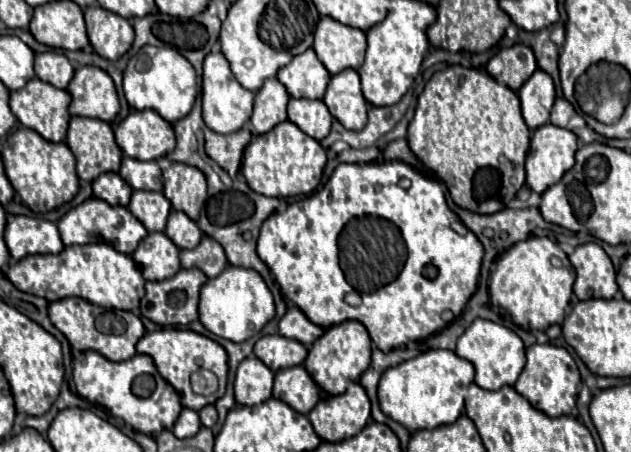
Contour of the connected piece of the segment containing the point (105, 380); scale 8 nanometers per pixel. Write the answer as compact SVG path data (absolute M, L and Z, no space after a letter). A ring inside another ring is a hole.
M84 351L82 357L74 361L72 377L74 377L78 395L88 399L90 403L98 403L98 405L110 409L110 413L114 417L124 419L124 423L132 425L136 431L146 433L146 435L156 435L164 429L172 429L174 421L178 419L178 415L182 411L180 395L168 381L164 381L158 375L150 355L134 355L132 359L114 363L96 351ZM142 373L150 373L156 379L156 391L150 397L138 397L132 393L132 381L134 381L134 377L138 377Z

